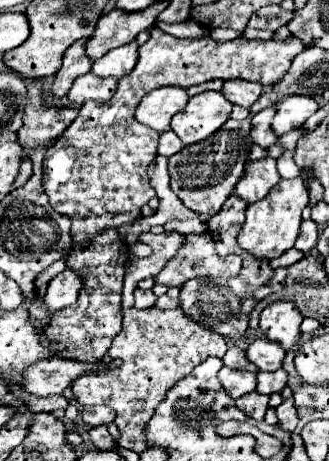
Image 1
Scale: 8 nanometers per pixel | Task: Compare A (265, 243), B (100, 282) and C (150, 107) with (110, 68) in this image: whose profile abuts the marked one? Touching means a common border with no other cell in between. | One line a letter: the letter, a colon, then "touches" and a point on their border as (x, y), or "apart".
A: apart
B: touches (135, 65)
C: apart

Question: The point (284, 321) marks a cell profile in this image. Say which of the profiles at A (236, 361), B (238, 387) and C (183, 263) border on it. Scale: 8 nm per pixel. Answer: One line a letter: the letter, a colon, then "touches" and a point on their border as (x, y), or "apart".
A: apart
B: apart
C: apart

